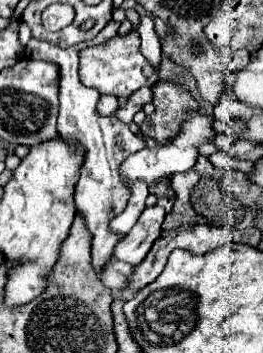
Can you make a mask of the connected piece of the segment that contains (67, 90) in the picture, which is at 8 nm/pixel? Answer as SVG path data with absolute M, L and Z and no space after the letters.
M111 20L99 32L99 36L95 40L83 41L69 48L61 48L37 38L31 38L29 44L25 46L25 56L31 60L47 60L57 64L59 68L59 114L57 114L57 130L63 138L67 138L69 142L77 142L85 146L85 160L81 166L81 176L75 188L75 204L77 204L77 212L83 214L87 228L93 234L93 268L101 270L107 260L113 256L113 248L115 242L119 242L121 236L109 232L109 222L111 218L115 218L117 214L121 214L127 206L129 200L129 192L125 190L125 186L119 182L117 176L117 168L119 164L133 152L145 148L145 140L141 134L133 134L129 130L129 126L125 126L121 120L117 120L114 115L101 116L97 114L97 100L99 100L99 92L95 88L83 86L79 80L79 52L88 46L98 45L106 42L117 34L121 23Z

